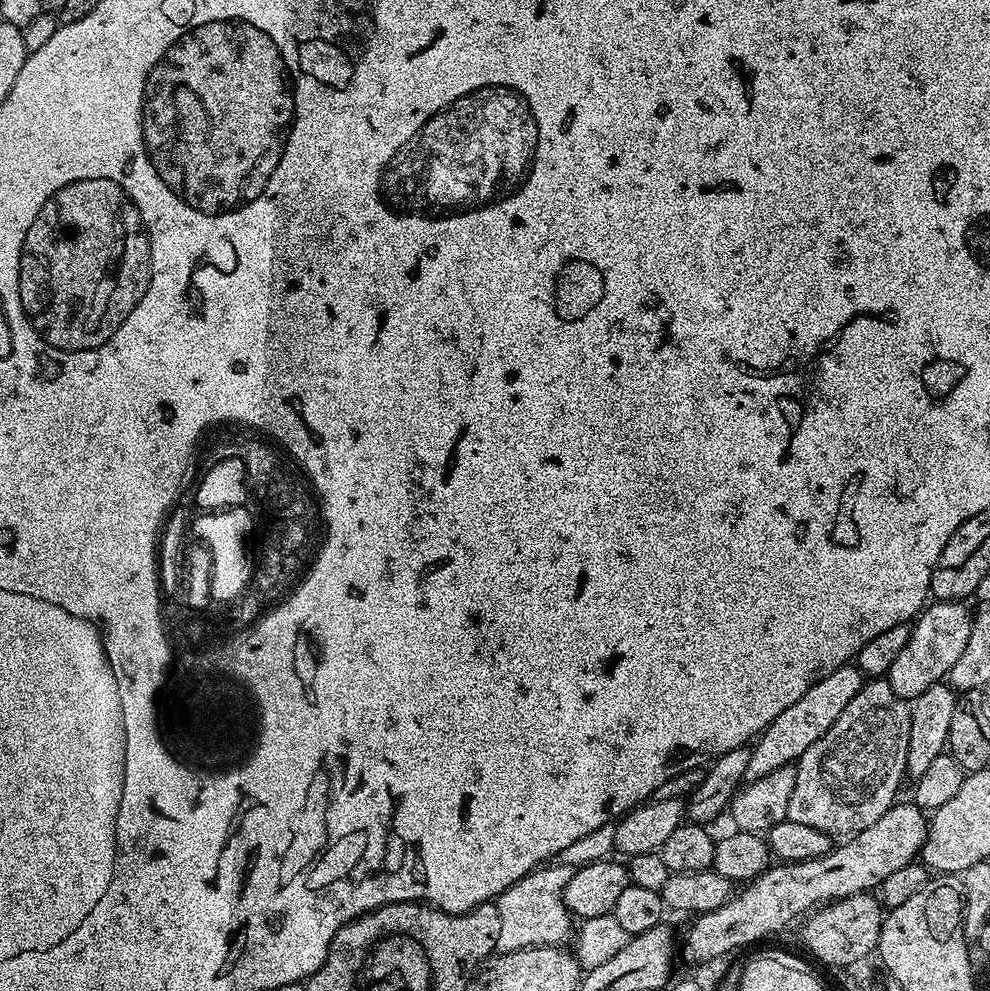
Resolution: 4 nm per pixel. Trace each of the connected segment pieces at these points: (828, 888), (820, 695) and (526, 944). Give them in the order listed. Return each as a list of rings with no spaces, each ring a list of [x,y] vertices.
[[[897,802],[886,810],[886,814],[882,814],[882,818],[878,818],[878,822],[874,822],[874,826],[866,826],[866,830],[853,832],[822,858],[797,864],[777,863],[769,867],[768,871],[760,873],[755,880],[747,881],[741,887],[744,889],[741,892],[739,889],[725,904],[718,906],[718,910],[699,913],[684,936],[684,944],[682,940],[682,956],[684,952],[685,958],[692,964],[708,964],[711,960],[734,951],[735,948],[744,948],[747,944],[762,939],[767,932],[780,932],[783,928],[790,927],[796,919],[799,921],[805,914],[823,905],[831,904],[833,900],[841,900],[859,892],[875,889],[886,878],[890,878],[894,870],[902,870],[902,866],[913,863],[923,853],[927,837],[928,820],[925,809],[916,807],[912,802],[908,804]]]
[[[843,664],[834,670],[834,674],[826,674],[826,678],[814,682],[814,686],[810,686],[810,690],[806,690],[806,694],[802,694],[794,706],[782,710],[782,714],[778,714],[778,718],[774,718],[774,722],[770,722],[770,726],[766,726],[751,745],[752,753],[750,762],[746,762],[745,781],[766,778],[766,774],[782,766],[795,765],[800,756],[806,754],[806,750],[810,750],[810,746],[814,746],[814,742],[818,742],[818,738],[822,738],[822,734],[826,734],[834,722],[838,722],[838,714],[842,714],[842,710],[854,702],[854,694],[858,694],[865,683],[866,677],[852,664]]]
[[[549,863],[526,874],[496,897],[496,915],[502,918],[502,927],[496,932],[496,952],[513,952],[538,946],[564,946],[567,940],[569,943],[574,932],[574,920],[564,905],[564,891],[573,871],[569,864]]]

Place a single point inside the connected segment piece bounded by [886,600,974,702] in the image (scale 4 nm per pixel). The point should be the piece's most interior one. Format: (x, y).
(939, 634)

